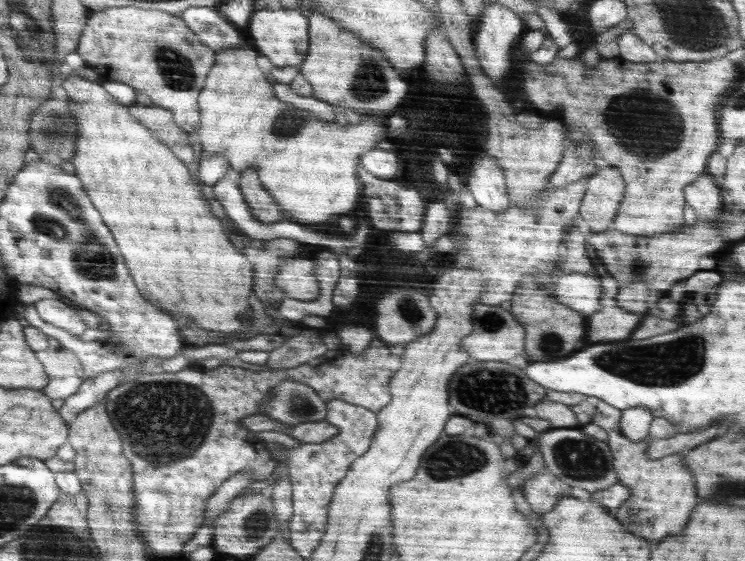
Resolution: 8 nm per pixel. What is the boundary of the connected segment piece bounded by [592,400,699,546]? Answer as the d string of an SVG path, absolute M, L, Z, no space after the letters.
M599 400L592 423L604 428L608 433L609 450L613 456L614 472L622 486L630 490L630 497L613 511L616 520L628 532L635 533L648 540L648 544L658 544L666 536L678 536L684 532L692 512L699 506L699 494L696 491L694 474L685 466L684 456L668 454L658 460L648 458L647 447L653 438L648 436L644 441L632 443L620 432L622 410L614 405Z

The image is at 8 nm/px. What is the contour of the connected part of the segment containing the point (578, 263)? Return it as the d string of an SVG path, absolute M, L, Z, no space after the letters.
M573 225L568 231L568 235L564 240L566 249L562 255L560 268L562 273L572 274L572 272L580 272L580 274L590 274L597 276L594 264L591 258L588 257L588 250L585 247L587 243L586 237L582 232Z

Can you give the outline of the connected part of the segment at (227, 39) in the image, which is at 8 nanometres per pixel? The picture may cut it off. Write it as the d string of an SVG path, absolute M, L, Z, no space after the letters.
M190 7L180 14L180 18L192 32L196 32L196 38L202 44L216 48L216 54L220 50L240 48L242 44L242 38L234 30L234 25L216 7Z

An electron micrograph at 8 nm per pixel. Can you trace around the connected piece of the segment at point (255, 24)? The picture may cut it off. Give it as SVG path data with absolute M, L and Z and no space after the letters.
M261 8L251 17L250 36L261 54L268 57L272 64L280 67L299 67L310 54L310 19L301 11L282 8L267 10Z

